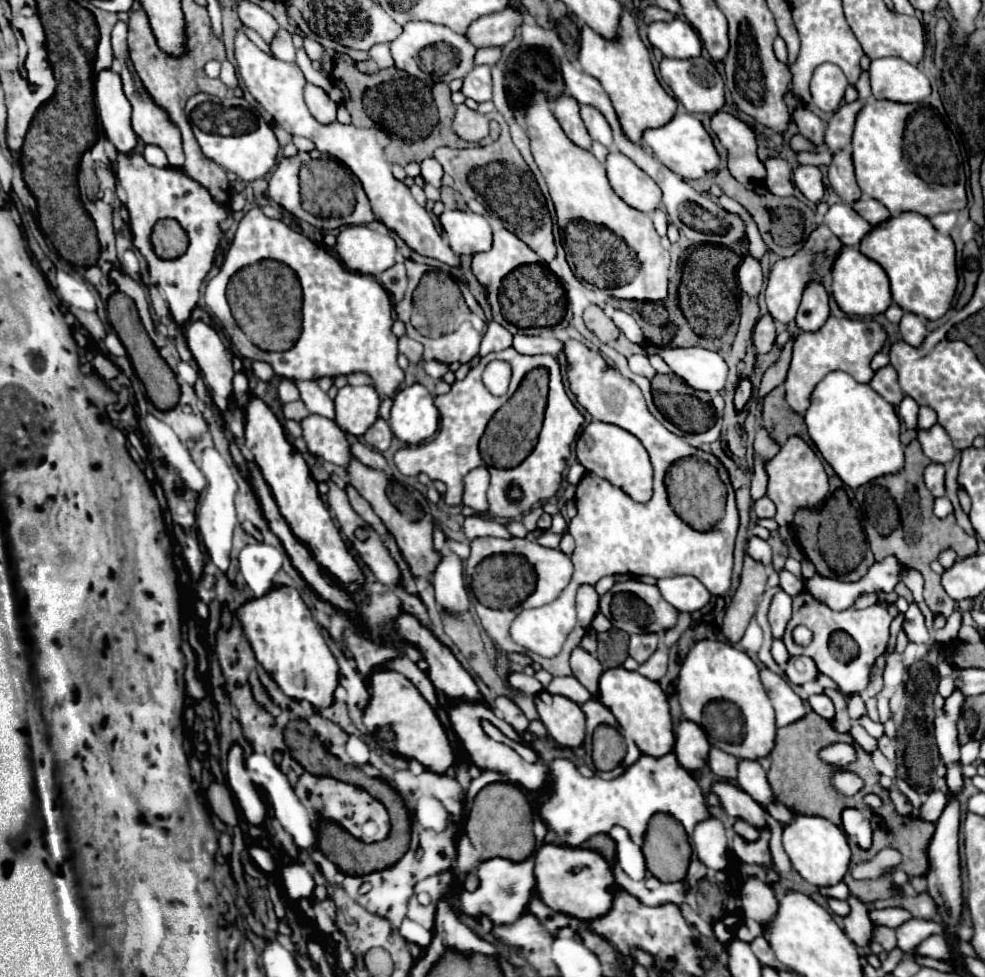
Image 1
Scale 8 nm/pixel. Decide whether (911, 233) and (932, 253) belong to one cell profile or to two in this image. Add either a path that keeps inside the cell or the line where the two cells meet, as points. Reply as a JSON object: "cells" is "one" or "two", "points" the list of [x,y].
{"cells":"one","points":[[931,253]]}

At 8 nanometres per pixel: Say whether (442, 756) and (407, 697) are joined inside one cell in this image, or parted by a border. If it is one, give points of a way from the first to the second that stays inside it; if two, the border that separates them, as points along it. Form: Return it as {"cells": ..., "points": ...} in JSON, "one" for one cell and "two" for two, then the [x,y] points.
{"cells":"one","points":[[417,727]]}

